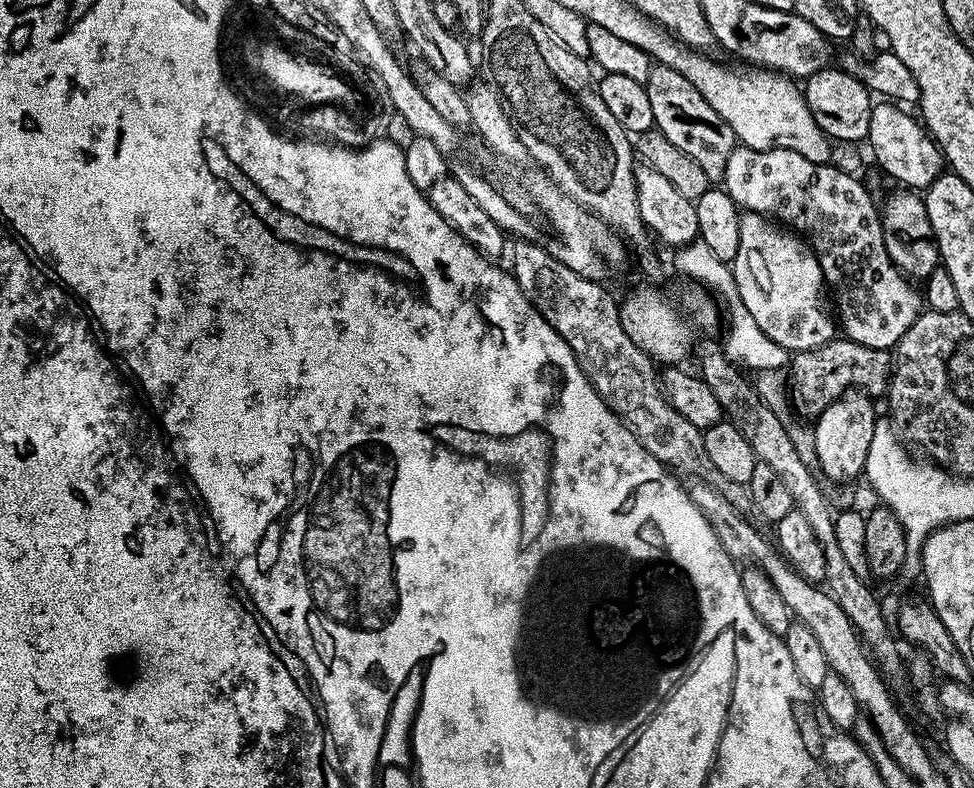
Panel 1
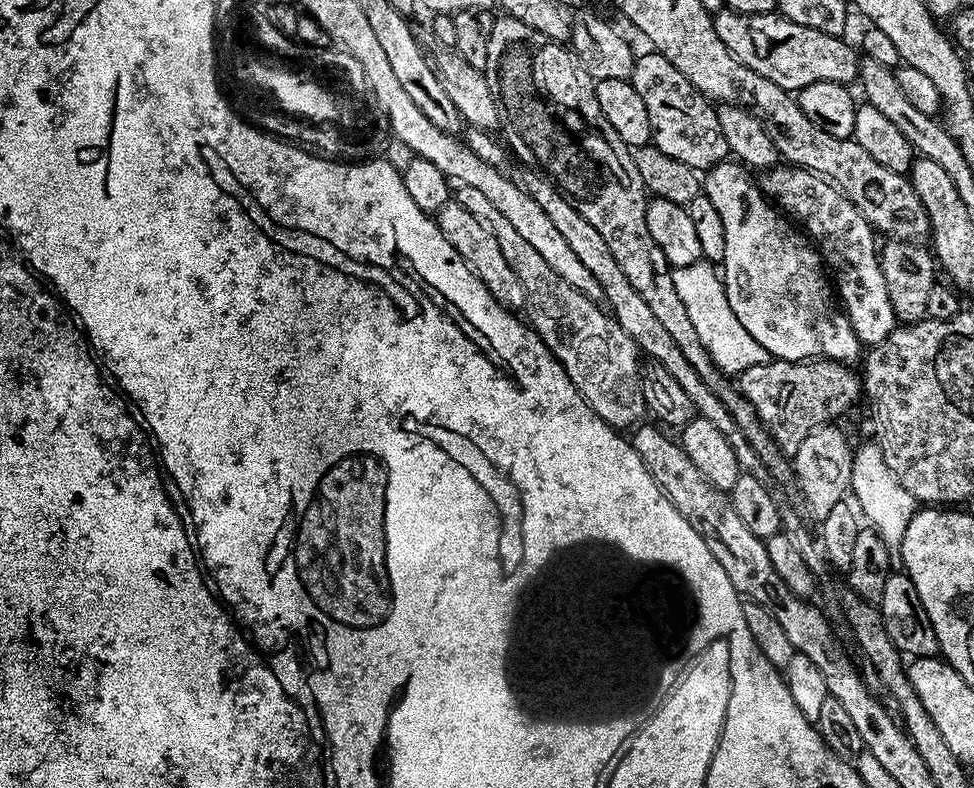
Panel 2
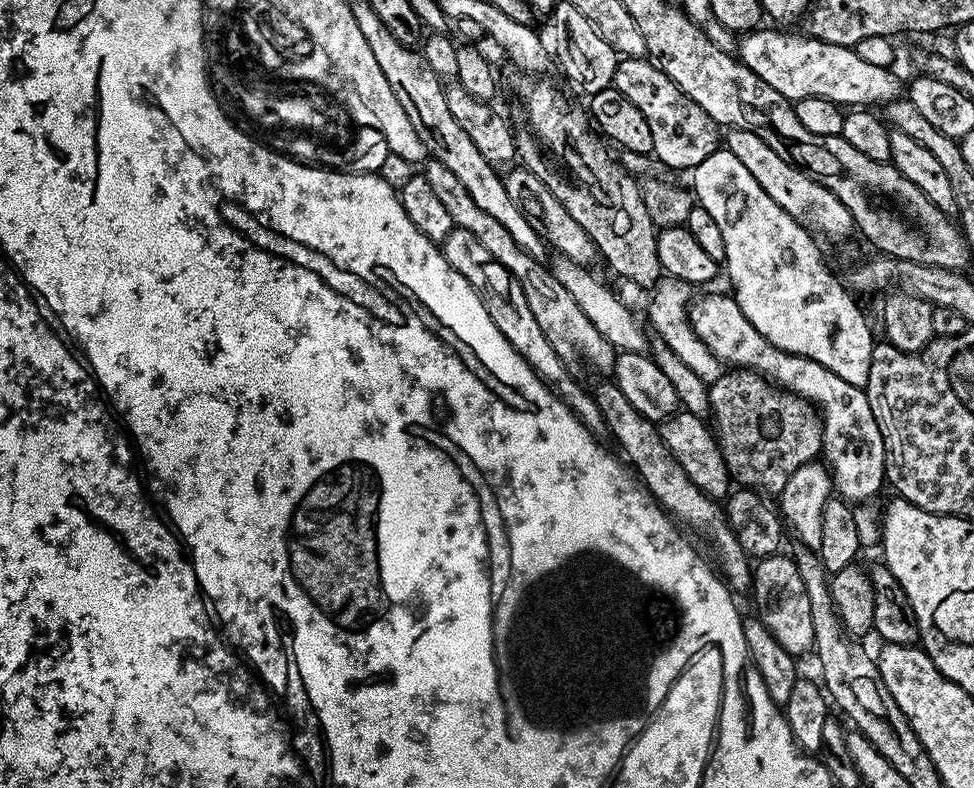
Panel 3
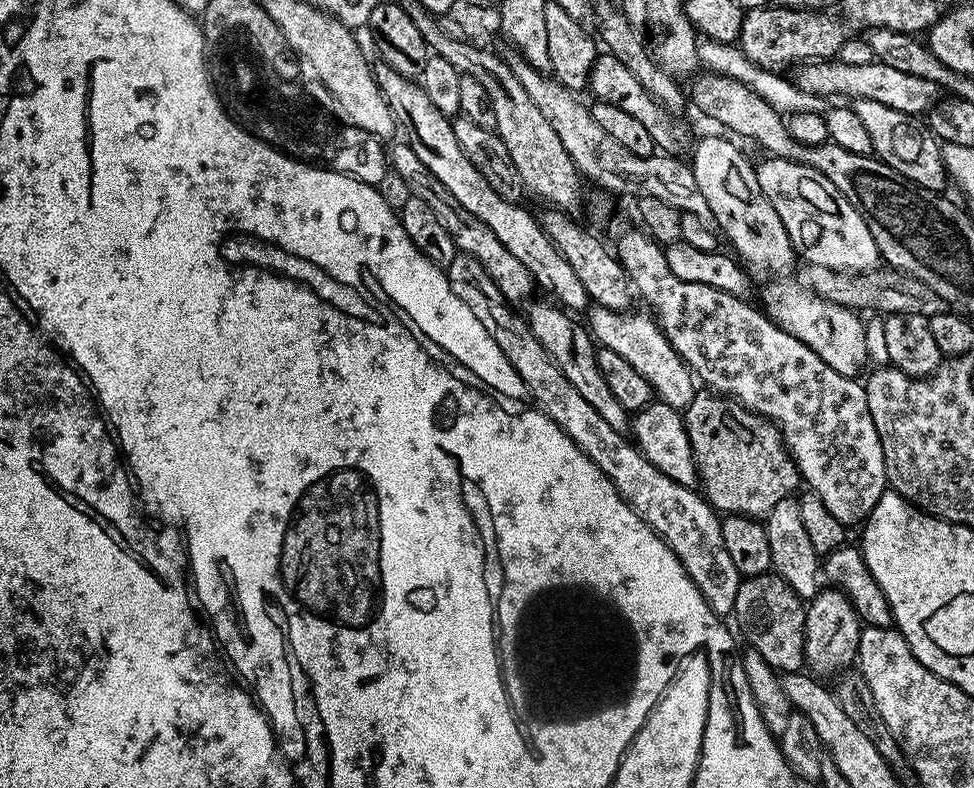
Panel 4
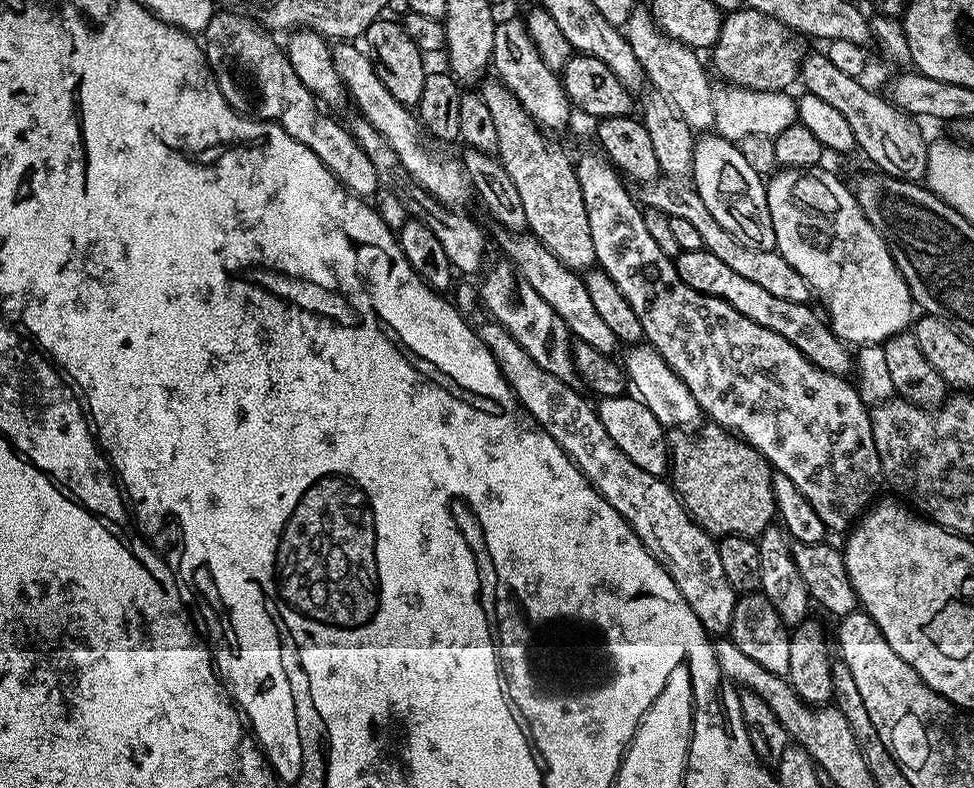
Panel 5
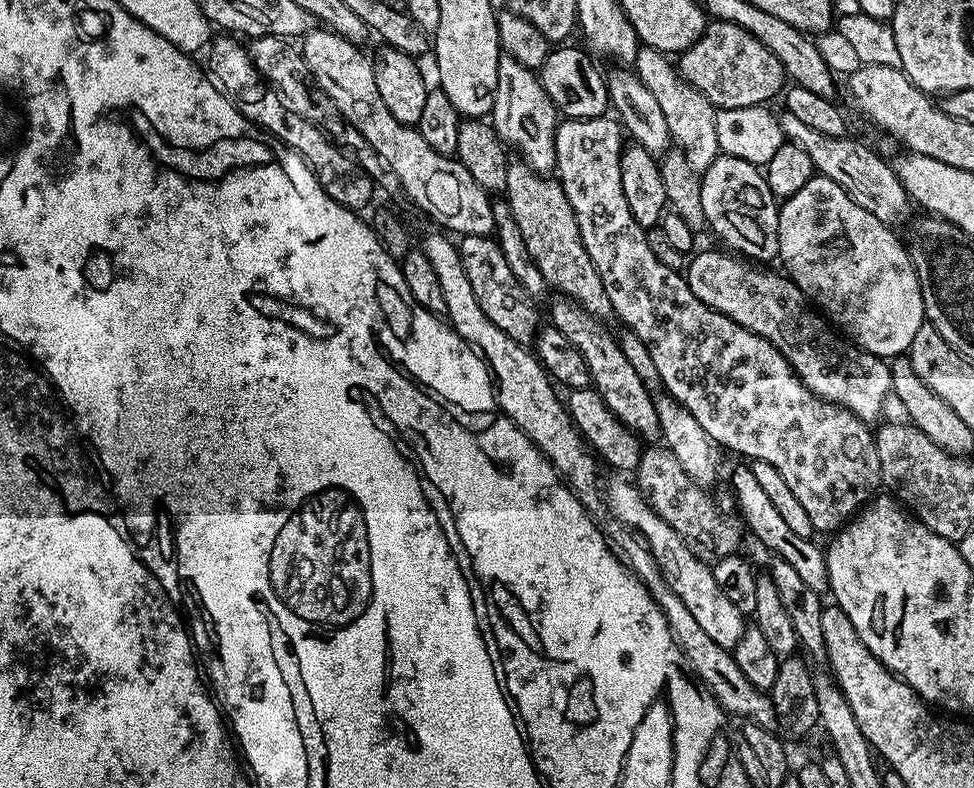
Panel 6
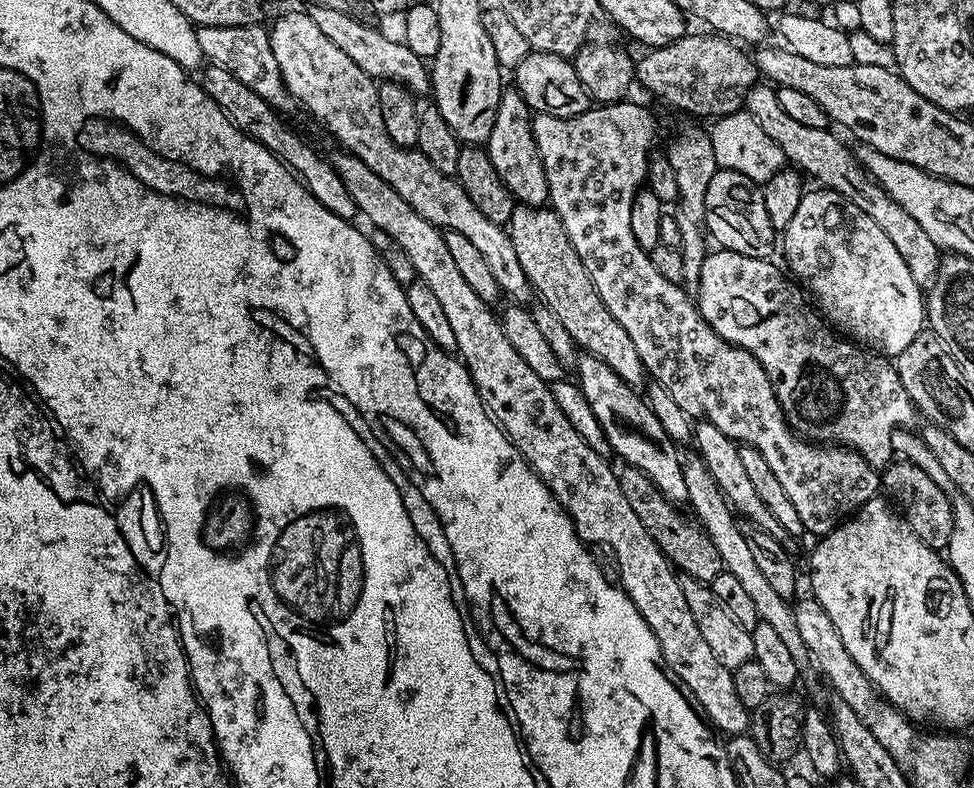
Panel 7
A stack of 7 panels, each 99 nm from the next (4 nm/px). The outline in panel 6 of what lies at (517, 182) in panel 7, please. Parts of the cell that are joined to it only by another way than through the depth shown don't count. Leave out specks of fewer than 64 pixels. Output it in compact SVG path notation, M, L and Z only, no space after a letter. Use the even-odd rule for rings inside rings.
M501 55L498 62L498 86L494 90L490 123L509 149L517 148L520 151L519 159L523 163L541 174L555 173L556 107L550 102L546 90L542 90L539 75L509 56Z

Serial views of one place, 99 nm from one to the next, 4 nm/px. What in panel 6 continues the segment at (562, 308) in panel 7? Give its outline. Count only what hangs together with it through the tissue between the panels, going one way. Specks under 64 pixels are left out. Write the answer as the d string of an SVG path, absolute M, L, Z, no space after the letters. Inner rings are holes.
M523 162L509 163L506 174L506 201L513 212L514 221L518 222L526 247L549 289L576 301L597 320L611 321L614 313L610 298L606 298L606 286L602 286L602 278L598 278L598 270L594 270L594 262L590 262L590 254L586 254L586 246L582 246L578 218L570 206L570 198L566 198L562 190L559 179L536 172Z

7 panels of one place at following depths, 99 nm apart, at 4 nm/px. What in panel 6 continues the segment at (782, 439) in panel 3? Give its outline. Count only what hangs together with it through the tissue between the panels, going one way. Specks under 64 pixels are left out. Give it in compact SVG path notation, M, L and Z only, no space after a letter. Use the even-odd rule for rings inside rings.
M648 446L640 453L640 464L634 471L634 483L643 496L648 498L648 504L658 513L686 542L686 546L699 560L715 562L733 555L740 544L740 532L720 513L720 508L708 497L709 489L696 484L691 477L684 473L682 463L674 456L667 446Z

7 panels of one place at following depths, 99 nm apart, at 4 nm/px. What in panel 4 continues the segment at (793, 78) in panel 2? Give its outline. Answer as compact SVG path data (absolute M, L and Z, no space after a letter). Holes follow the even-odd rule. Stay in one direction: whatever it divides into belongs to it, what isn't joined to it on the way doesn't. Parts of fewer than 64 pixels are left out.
M833 58L805 63L797 72L800 73L794 76L794 83L804 92L814 92L825 98L852 96L853 101L882 102L893 110L902 110L915 117L935 107L942 96L940 85L926 78L914 78L914 74L905 74L902 70L894 70L894 66L879 62L870 66L846 66L839 58Z

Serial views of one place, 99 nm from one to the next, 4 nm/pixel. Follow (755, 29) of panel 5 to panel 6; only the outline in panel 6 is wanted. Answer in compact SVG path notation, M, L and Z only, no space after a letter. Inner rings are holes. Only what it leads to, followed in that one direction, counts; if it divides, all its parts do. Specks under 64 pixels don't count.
M712 20L698 38L698 42L694 42L685 52L679 53L678 67L680 77L687 84L693 84L718 110L745 108L755 104L767 105L772 102L768 100L774 99L776 95L777 99L781 95L782 89L785 87L784 80L786 81L784 67L778 62L778 58L774 58L774 54L770 54L770 50L766 50L766 46L762 46L762 42L758 42L758 38L754 38L754 34L742 30L742 26L738 26L734 22L725 20Z

